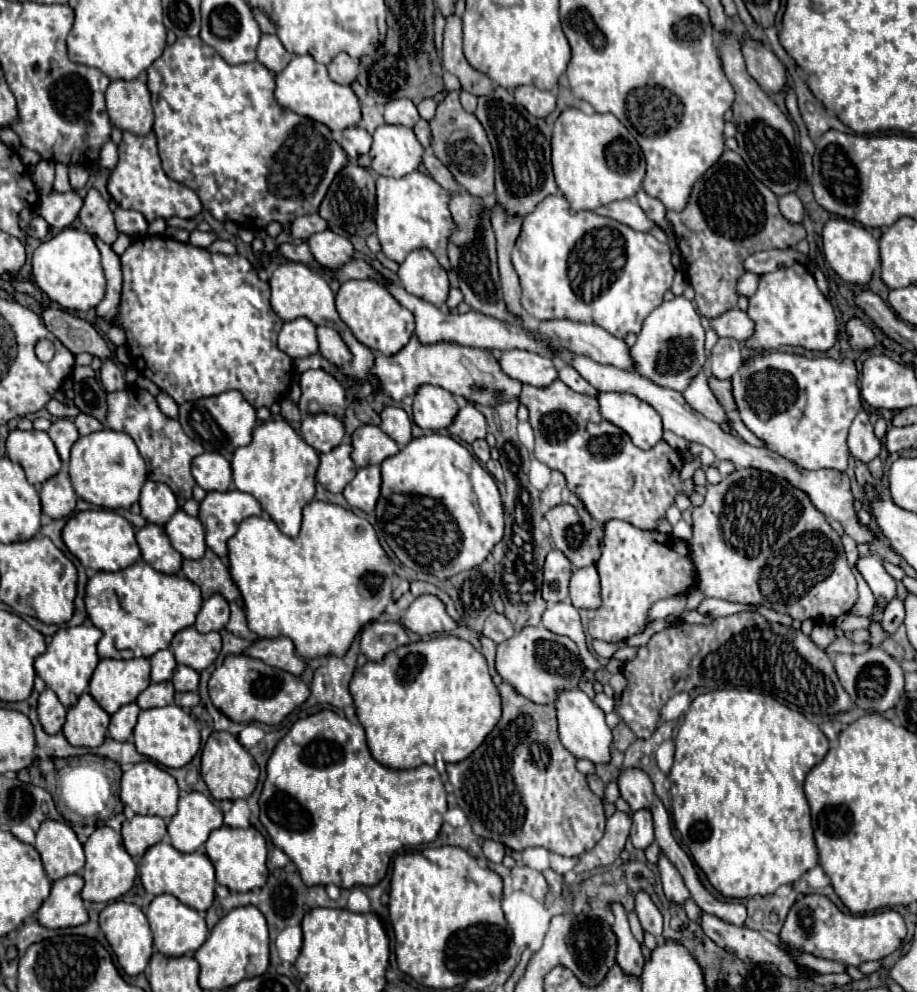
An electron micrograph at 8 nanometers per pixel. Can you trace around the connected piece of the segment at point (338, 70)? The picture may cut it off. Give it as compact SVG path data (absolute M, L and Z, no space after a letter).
M338 54L334 58L334 62L328 66L328 72L334 82L350 86L358 78L360 70L358 70L358 62L354 58L350 58L348 54Z

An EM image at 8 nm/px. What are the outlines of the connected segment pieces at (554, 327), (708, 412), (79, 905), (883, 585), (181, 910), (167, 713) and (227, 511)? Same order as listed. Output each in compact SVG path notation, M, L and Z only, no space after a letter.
M540 320L538 322L538 334L546 336L548 340L552 340L554 344L578 354L578 356L586 356L594 362L600 362L600 364L610 364L610 366L616 366L616 368L622 368L622 370L632 370L632 362L630 362L630 356L628 356L628 346L624 344L622 338L614 338L612 334L606 334L606 330L602 330L600 326L594 326L594 324L582 324L582 322L572 322L572 320Z
M704 370L690 382L690 386L686 388L684 392L684 398L686 402L698 410L700 414L704 414L708 420L712 420L714 424L722 426L722 424L730 424L728 420L728 414L724 412L724 408L720 406L720 402L716 400L716 396L712 394L710 386L708 386L708 380L706 380L706 374Z
M78 874L54 880L50 896L36 912L36 920L44 928L70 928L88 922L88 912L80 898L84 882Z
M860 556L856 562L856 570L862 574L862 578L868 582L870 590L876 596L878 606L886 606L896 596L896 582L886 572L878 556Z
M162 894L156 896L148 910L146 910L150 928L152 928L152 936L154 936L154 948L166 956L184 956L188 952L196 952L198 946L202 946L202 942L206 940L208 928L204 918L190 906L182 904L178 898L170 896L170 894Z
M176 704L150 708L150 710L142 710L138 716L138 722L134 726L134 744L142 756L166 768L182 768L194 758L194 754L200 748L200 730L198 724L190 718L190 714Z
M240 490L228 492L208 492L200 502L198 518L204 522L208 516L218 518L218 528L214 532L206 532L206 546L210 546L218 556L226 556L228 538L232 538L240 526L240 522L248 516L262 514L258 500Z

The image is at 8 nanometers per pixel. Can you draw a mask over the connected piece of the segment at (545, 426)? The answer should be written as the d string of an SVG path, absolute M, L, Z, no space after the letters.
M554 380L550 386L544 388L524 384L520 402L526 404L526 408L530 410L530 426L536 438L536 446L532 452L534 458L546 464L550 470L558 470L564 474L566 488L580 498L580 502L594 520L608 522L608 520L634 518L636 522L636 498L642 496L642 500L646 498L646 530L658 530L658 522L666 518L666 510L674 504L676 494L690 496L694 492L692 480L680 480L684 458L676 448L672 448L666 440L660 440L650 450L634 446L624 430L620 430L618 426L610 424L600 416L596 398L574 392L562 380Z

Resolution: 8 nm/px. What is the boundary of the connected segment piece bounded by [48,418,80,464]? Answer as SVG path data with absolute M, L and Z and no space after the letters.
M58 418L58 420L54 420L52 422L52 426L50 426L50 430L48 430L48 436L52 438L52 442L56 444L56 450L58 450L58 454L60 454L60 458L62 458L62 462L66 464L68 462L68 458L70 458L70 448L72 448L72 444L78 440L78 430L76 430L76 426L74 426L74 422L72 420L68 420L68 418Z

